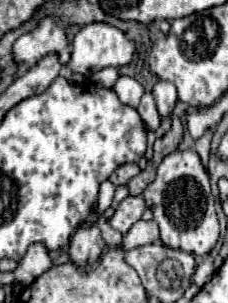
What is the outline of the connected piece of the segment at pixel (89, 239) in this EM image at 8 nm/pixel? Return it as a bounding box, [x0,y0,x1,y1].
[69,223,105,267]

